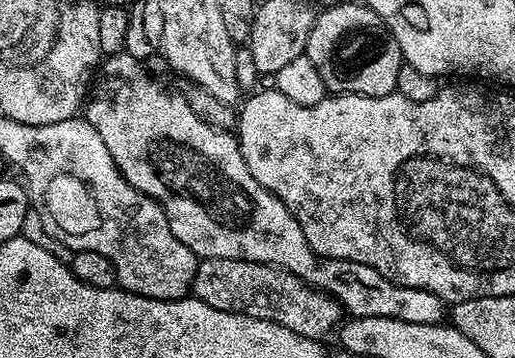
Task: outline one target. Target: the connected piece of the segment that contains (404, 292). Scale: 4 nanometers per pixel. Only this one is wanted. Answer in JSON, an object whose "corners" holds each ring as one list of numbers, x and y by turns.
{"corners":[[126,53,106,56,102,60,101,70,98,72,97,78,90,88,89,98,85,103,85,118,93,125,93,128,97,129,97,133,105,141,105,146,109,149,109,157,113,157,113,161,117,165,119,172,140,193,155,199,163,207,165,217,169,221,169,227,178,241,181,241,182,245,187,245,199,259,240,259,241,261,253,261,254,263,268,263,270,267,281,267,283,270,293,273,301,282,308,283,310,287,315,287,318,291,325,291,327,294,333,296,342,305,344,312,351,317,395,318,397,321,409,321,409,325,433,325,434,323,442,324,444,322,445,301,441,297,437,297,425,289,413,289,405,285,397,285,393,281,389,281,389,277,377,273,377,269,373,269,369,265,361,265,357,261,321,257,311,248,309,241,305,241,305,233,301,233,301,225,297,225,297,217,293,217,293,213,289,213,289,209,285,209,285,205,281,200,273,193,269,193,264,189,257,181,257,177,253,177,253,173,249,173,249,165,245,165,245,157,239,148,238,138,231,131,220,131,217,127,209,126,202,117,197,113,193,113,193,109,189,109,187,100,182,94,174,95,163,84,162,77,153,68,147,66,151,65,148,65,142,59]]}

